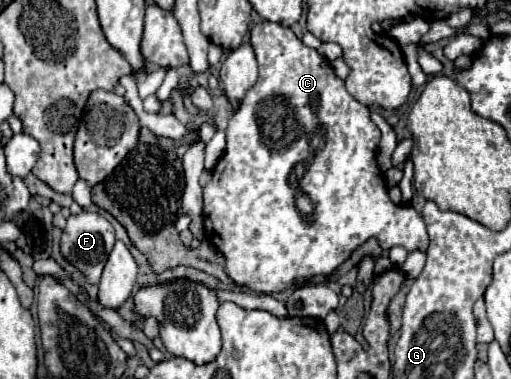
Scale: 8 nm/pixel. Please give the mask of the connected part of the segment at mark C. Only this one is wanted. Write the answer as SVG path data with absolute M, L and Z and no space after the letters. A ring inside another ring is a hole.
M260 22L250 32L250 44L252 44L254 54L256 54L258 64L260 64L260 76L258 76L256 84L242 98L238 112L228 122L228 128L226 128L226 138L228 138L226 152L218 160L218 164L214 166L212 182L208 186L204 186L206 238L222 252L222 256L226 260L226 274L230 276L230 280L234 284L238 284L238 286L246 286L248 290L260 292L260 294L282 292L282 290L286 290L290 286L306 284L312 276L334 272L370 236L374 236L380 242L382 250L390 250L394 246L402 246L408 252L414 252L414 250L422 250L424 252L428 248L430 240L428 240L428 232L426 232L422 216L412 206L398 206L398 204L394 204L390 200L390 196L388 196L388 188L384 184L384 176L382 176L382 172L380 172L380 168L376 164L376 148L378 148L378 142L380 142L380 130L370 120L370 110L364 104L360 104L358 100L354 100L346 92L344 82L332 72L330 64L326 60L322 60L316 50L304 46L302 40L298 40L296 34L290 28L284 28L284 26L276 24L276 22ZM274 112L278 116L286 112L286 116L282 118L282 124L272 124ZM310 128L320 128L320 144L318 144L318 138L314 142L312 142L312 136L308 138L306 130L310 130Z

